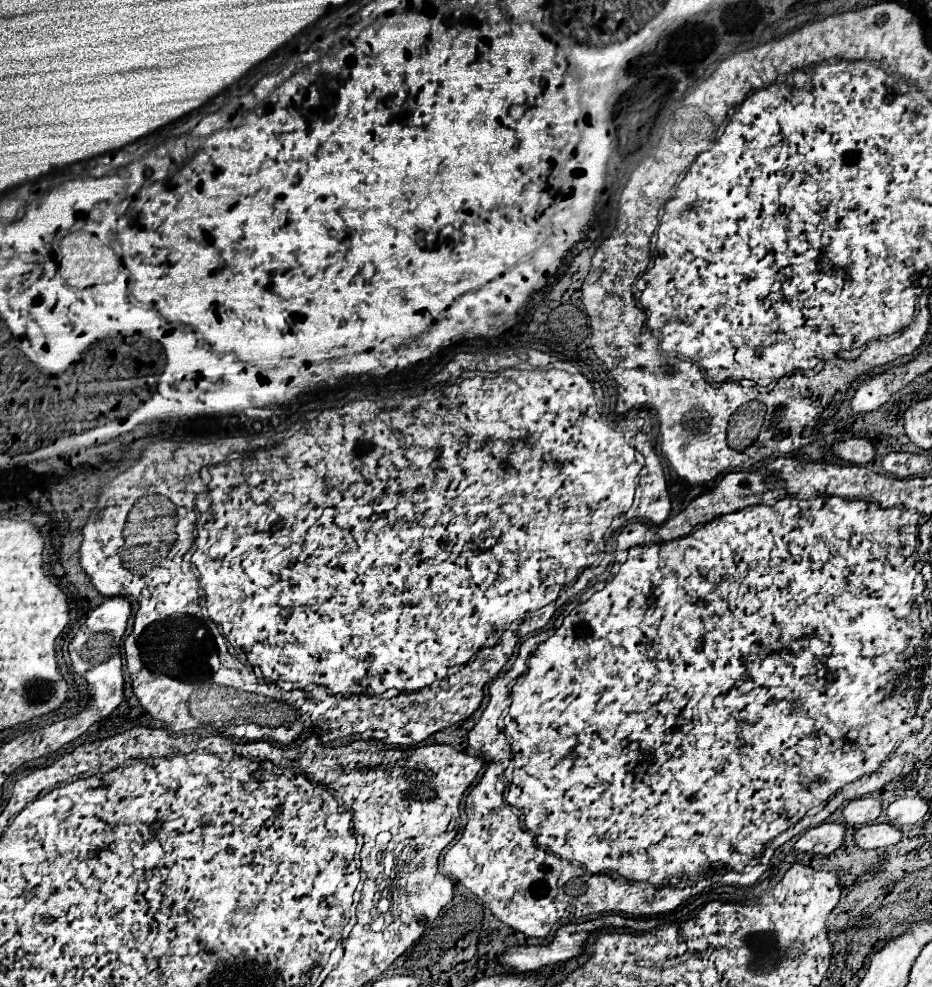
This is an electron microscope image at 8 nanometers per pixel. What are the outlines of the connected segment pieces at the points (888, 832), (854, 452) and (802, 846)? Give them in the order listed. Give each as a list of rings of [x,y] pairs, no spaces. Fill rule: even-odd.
[[[866,824],[854,834],[854,840],[860,848],[886,848],[902,840],[902,830],[894,824]]]
[[[854,438],[854,440],[846,440],[834,446],[834,452],[838,454],[838,458],[846,460],[846,462],[854,462],[854,464],[868,464],[874,460],[874,446],[864,440],[864,438]]]
[[[824,822],[816,828],[806,830],[798,842],[796,842],[796,850],[800,852],[814,852],[814,854],[832,854],[834,850],[838,850],[844,844],[844,834],[846,828],[838,822]]]

